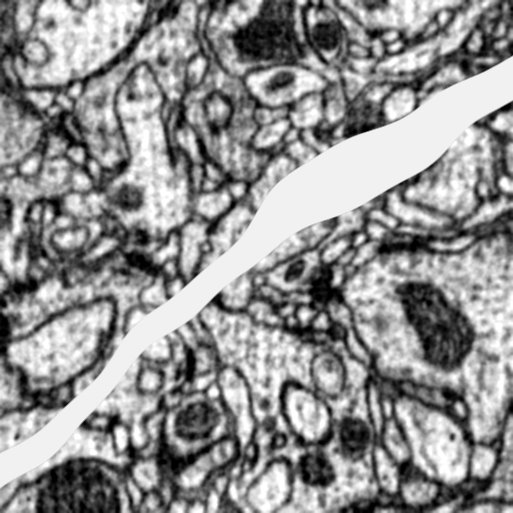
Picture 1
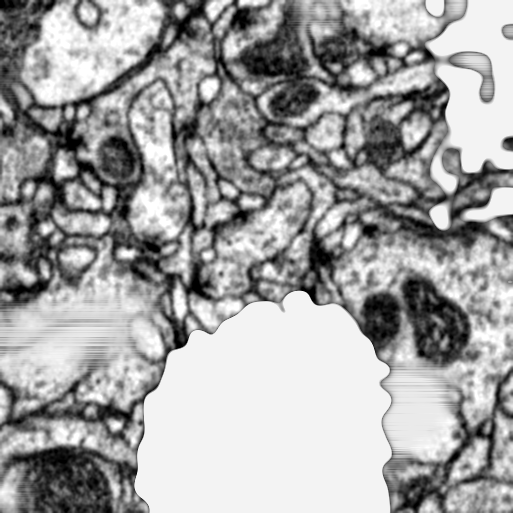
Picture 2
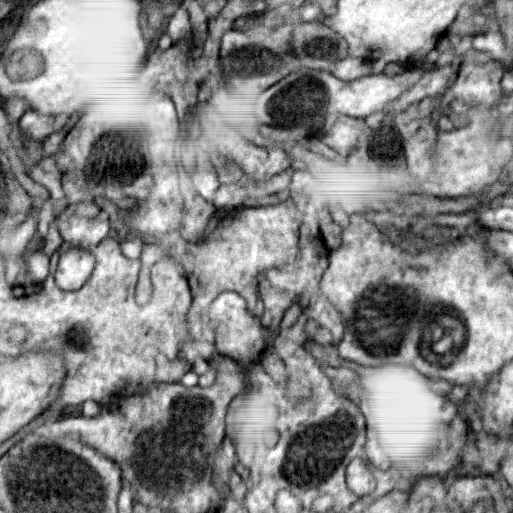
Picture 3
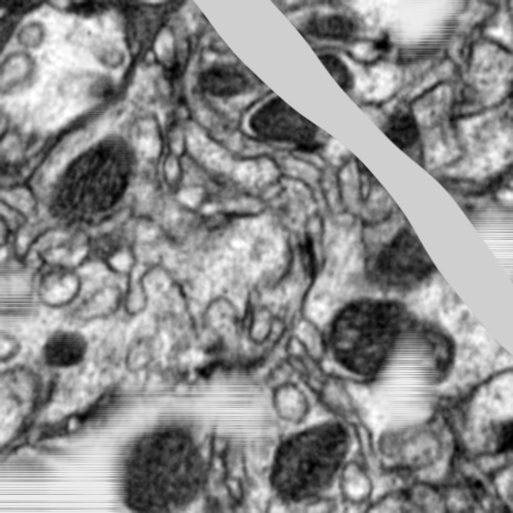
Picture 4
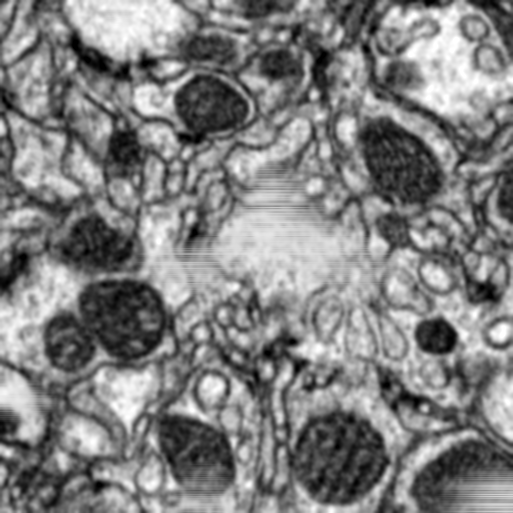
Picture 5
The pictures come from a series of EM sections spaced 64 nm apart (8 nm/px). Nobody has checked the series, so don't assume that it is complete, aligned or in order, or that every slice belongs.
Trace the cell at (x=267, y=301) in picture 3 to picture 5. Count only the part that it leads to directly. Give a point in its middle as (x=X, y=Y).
(x=241, y=321)

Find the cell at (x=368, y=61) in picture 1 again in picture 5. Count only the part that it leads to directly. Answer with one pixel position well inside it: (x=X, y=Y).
(x=162, y=69)

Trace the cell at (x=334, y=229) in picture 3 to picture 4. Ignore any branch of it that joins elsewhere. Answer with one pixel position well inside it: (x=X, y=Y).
(x=314, y=227)

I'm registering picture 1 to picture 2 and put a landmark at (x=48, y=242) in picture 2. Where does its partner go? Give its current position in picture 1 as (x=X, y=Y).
(x=36, y=227)

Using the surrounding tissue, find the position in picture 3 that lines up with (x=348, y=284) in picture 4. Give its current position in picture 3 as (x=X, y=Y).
(x=365, y=266)

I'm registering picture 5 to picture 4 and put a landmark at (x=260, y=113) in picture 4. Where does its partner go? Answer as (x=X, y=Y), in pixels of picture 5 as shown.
(x=237, y=97)

